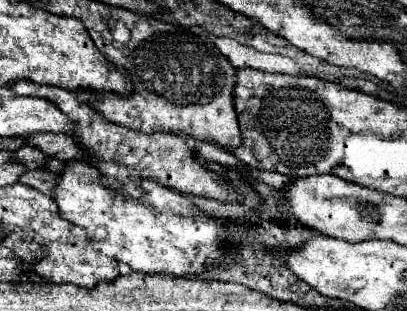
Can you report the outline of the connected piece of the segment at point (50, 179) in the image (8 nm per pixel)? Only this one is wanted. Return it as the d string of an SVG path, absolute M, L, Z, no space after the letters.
M26 171L26 175L20 177L20 183L40 189L48 197L54 197L56 181L58 181L58 175L52 171Z

